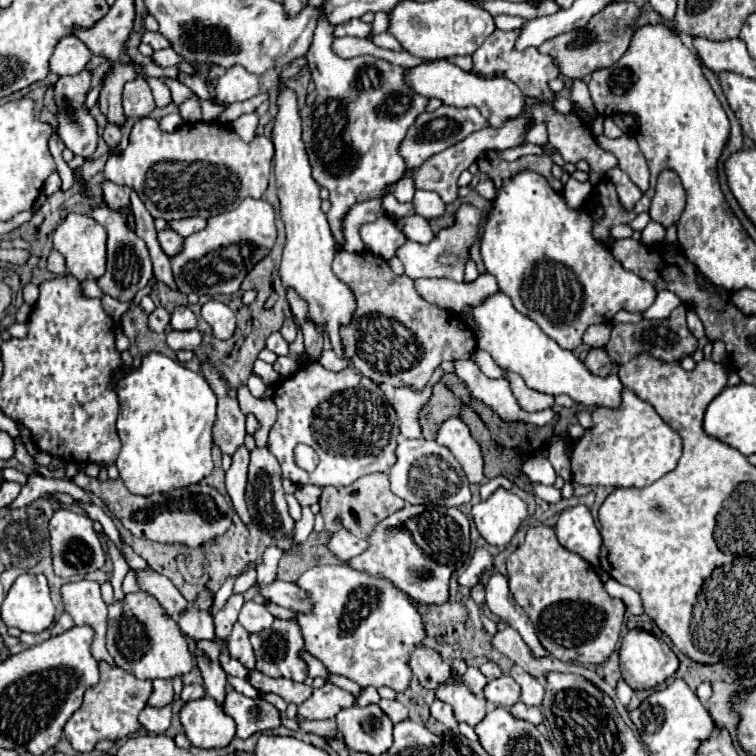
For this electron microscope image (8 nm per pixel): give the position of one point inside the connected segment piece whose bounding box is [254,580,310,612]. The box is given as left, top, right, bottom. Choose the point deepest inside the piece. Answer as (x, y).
(286, 594)

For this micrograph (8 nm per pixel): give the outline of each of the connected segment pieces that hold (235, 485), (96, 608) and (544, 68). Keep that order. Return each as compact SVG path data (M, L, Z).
M246 446L236 448L236 452L232 454L232 466L226 472L226 490L228 496L232 498L234 510L236 514L242 518L242 522L246 526L250 526L250 514L246 508L246 500L244 500L244 488L246 488L246 474L248 474L248 458L250 452L246 450Z
M90 580L64 584L62 586L62 600L64 600L64 610L72 616L76 626L88 624L94 628L96 636L92 642L92 656L98 662L108 662L110 666L114 666L114 660L108 654L106 644L104 644L108 608L100 596L100 584L90 582Z
M494 30L494 34L490 34L484 44L472 54L472 62L474 68L470 70L472 74L480 76L480 78L496 78L502 76L510 82L514 82L520 92L528 98L538 98L540 102L548 102L552 104L556 100L556 94L550 90L550 80L558 78L560 68L558 62L550 56L550 54L540 54L538 48L528 48L528 50L516 50L514 42L520 36L520 30Z

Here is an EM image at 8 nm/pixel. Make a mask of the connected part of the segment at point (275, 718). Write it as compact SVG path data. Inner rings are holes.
M228 688L222 708L236 722L238 738L250 738L254 732L264 732L280 726L280 712L272 704L262 698L246 698L234 688Z

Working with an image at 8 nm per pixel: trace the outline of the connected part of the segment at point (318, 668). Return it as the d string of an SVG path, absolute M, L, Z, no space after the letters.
M300 650L300 658L302 658L302 660L308 664L308 676L310 676L310 678L316 678L316 676L326 678L328 670L324 668L324 664L322 664L320 660L316 660L314 656L310 656L306 650Z

